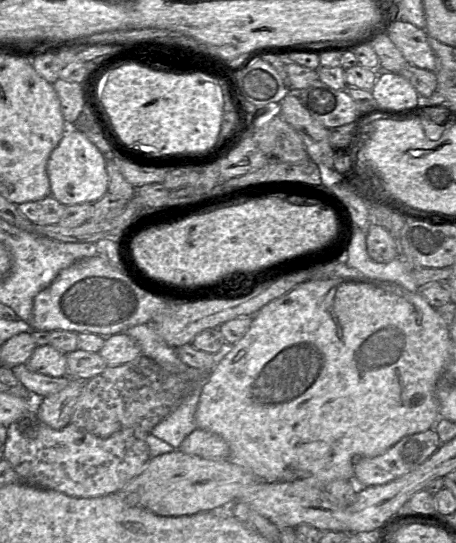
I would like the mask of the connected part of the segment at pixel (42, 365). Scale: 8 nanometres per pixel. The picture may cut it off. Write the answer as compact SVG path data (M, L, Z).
M46 344L37 346L25 364L33 372L62 377L67 375L66 356L67 354L61 353L50 344Z

